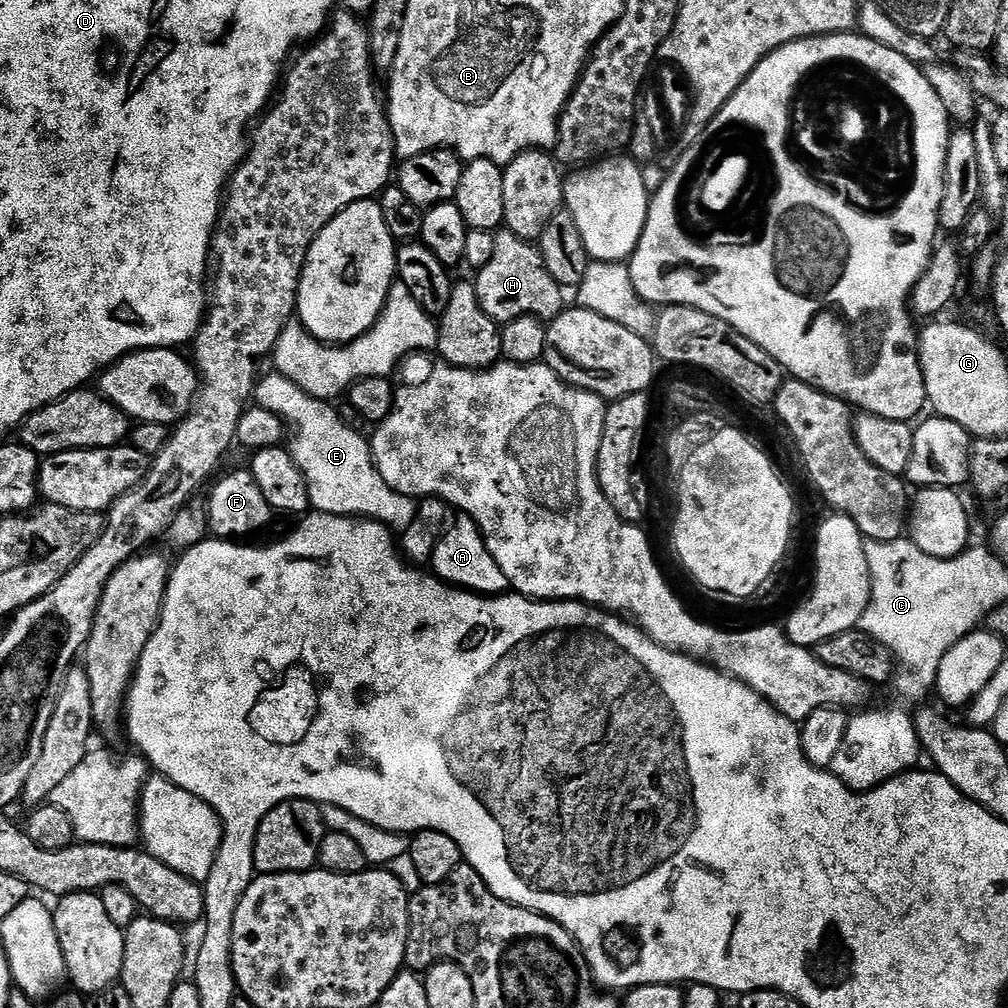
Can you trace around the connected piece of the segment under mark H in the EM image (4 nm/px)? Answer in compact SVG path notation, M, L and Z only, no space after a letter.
M500 230L495 233L494 258L490 258L490 262L486 262L486 266L482 266L475 273L475 276L476 293L482 310L486 310L489 318L495 320L501 326L523 316L534 316L537 320L550 322L559 312L563 312L565 309L560 284L554 282L554 278L550 278L550 270L546 270L539 247L535 243L518 238L518 234L513 232Z

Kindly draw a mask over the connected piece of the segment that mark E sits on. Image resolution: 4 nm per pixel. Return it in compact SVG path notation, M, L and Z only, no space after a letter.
M278 371L269 372L269 376L259 377L254 400L286 425L290 440L292 436L290 451L306 478L311 507L335 516L377 520L393 530L408 528L416 517L417 501L391 488L378 474L369 437L352 429L329 401L306 394Z

